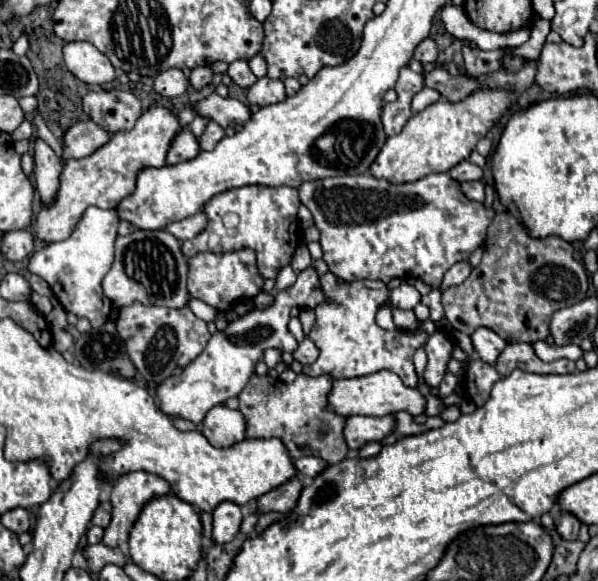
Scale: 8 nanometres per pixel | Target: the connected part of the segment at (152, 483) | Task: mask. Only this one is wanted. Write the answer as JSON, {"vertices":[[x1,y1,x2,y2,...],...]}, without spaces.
{"vertices":[[130,471,112,481,112,521,104,531,104,545,120,547,128,541,128,533,142,509,152,497,168,495,168,481,146,471]]}

